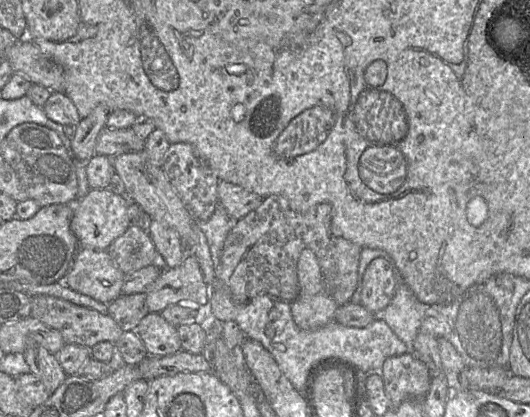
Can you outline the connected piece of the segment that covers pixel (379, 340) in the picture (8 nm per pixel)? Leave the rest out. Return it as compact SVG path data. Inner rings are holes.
M265 294L254 297L248 303L236 304L236 316L229 321L236 322L247 338L258 341L273 356L302 396L308 374L320 362L342 362L359 373L379 372L386 359L409 351L409 346L380 317L364 328L346 327L332 321L314 331L305 331L294 322L288 302Z

